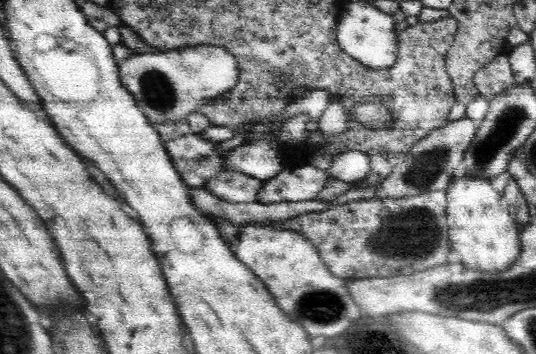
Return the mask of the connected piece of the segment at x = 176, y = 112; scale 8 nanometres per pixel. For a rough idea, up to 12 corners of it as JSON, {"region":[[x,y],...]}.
{"region":[[223,46],[133,53],[122,86],[149,122],[186,121],[231,91]]}

